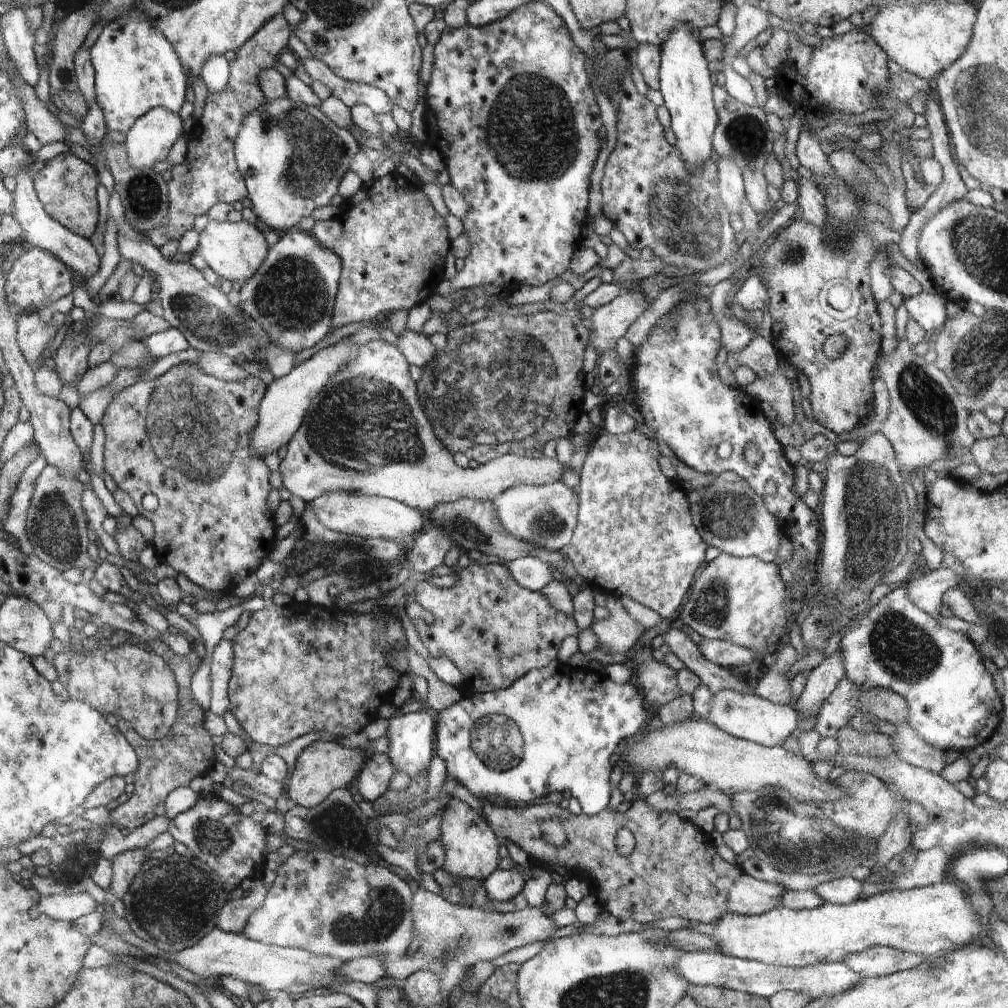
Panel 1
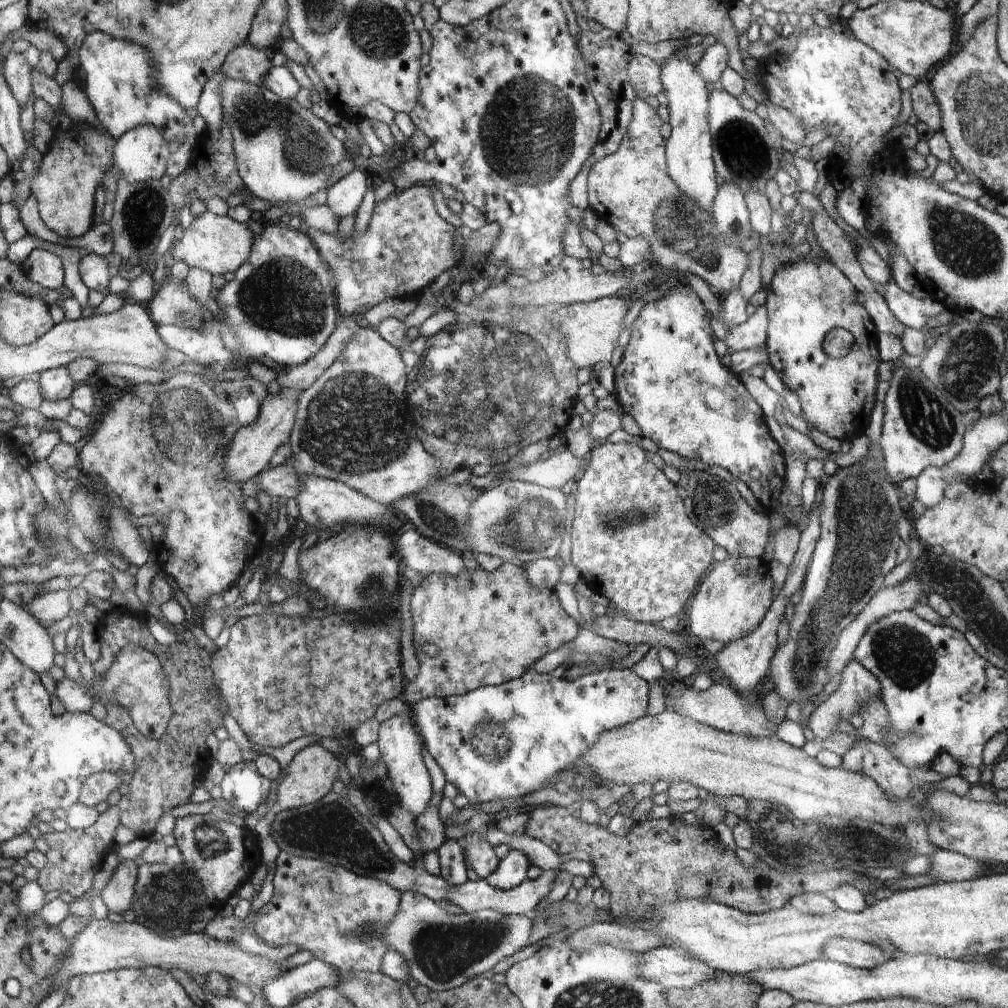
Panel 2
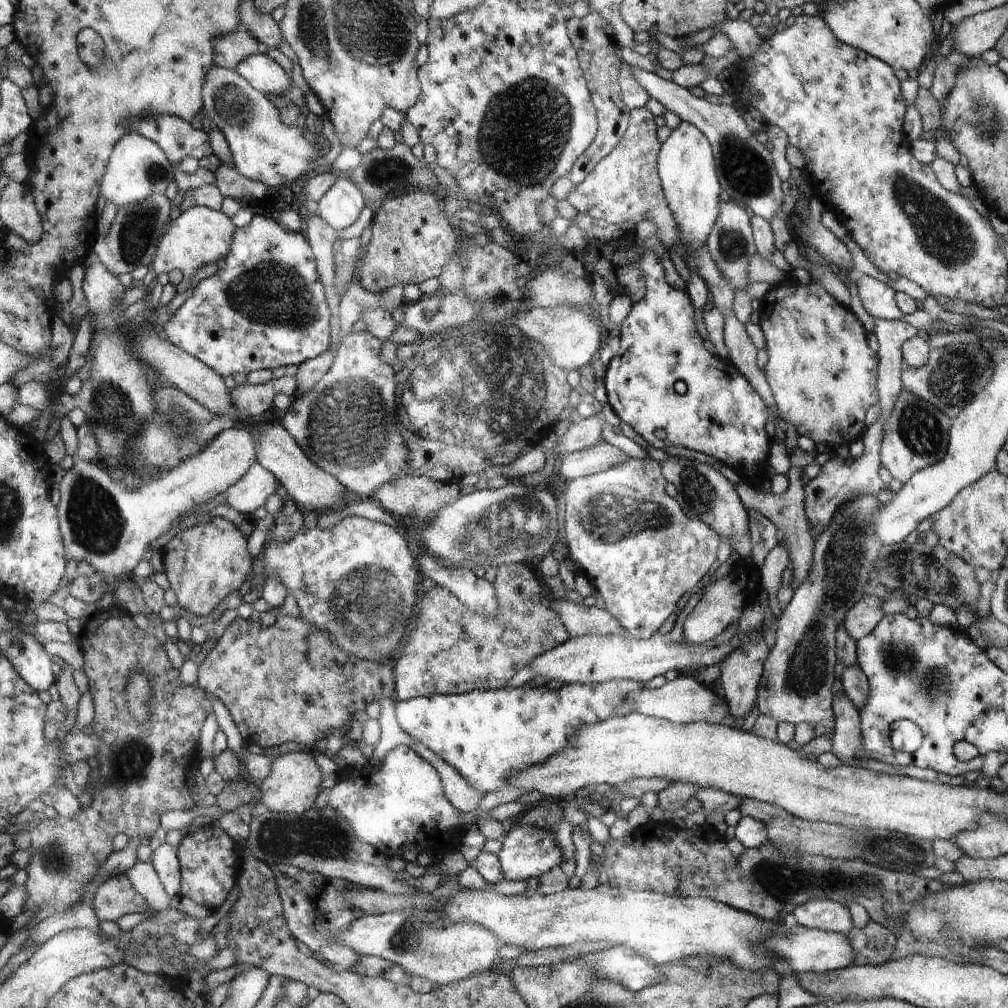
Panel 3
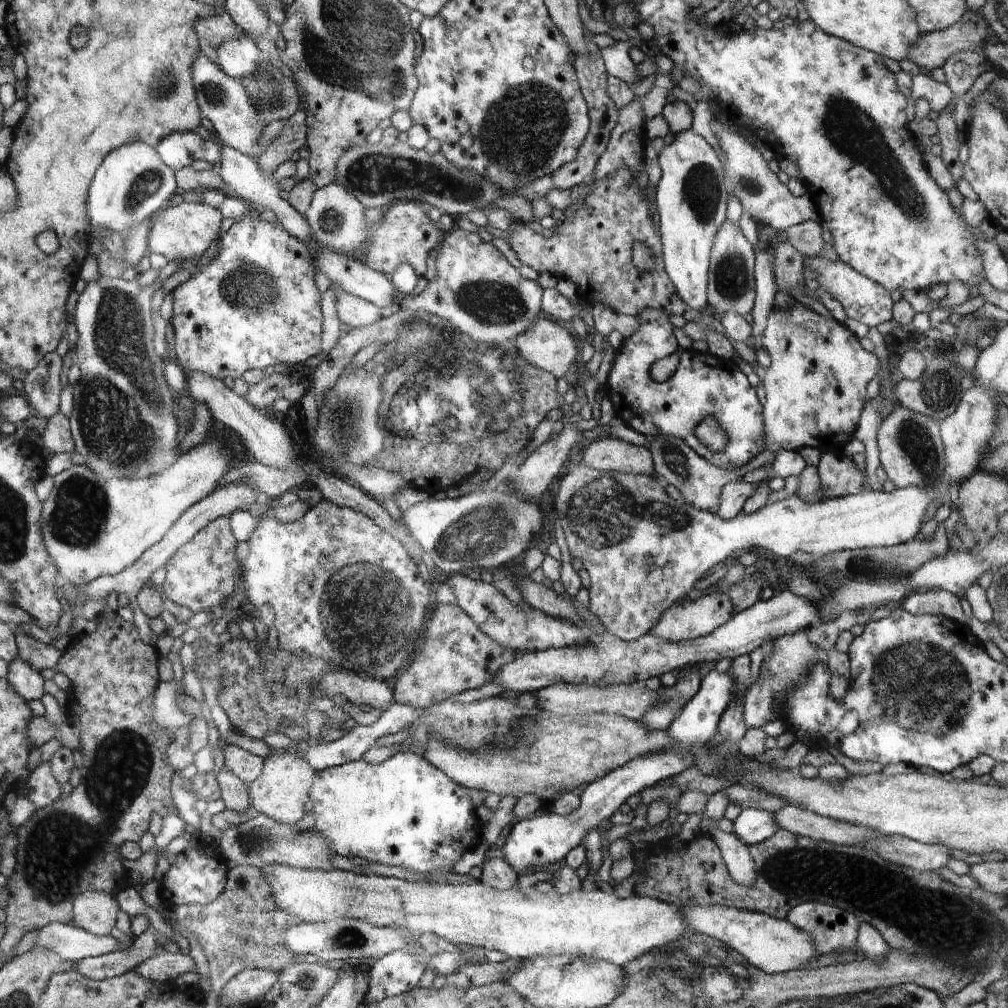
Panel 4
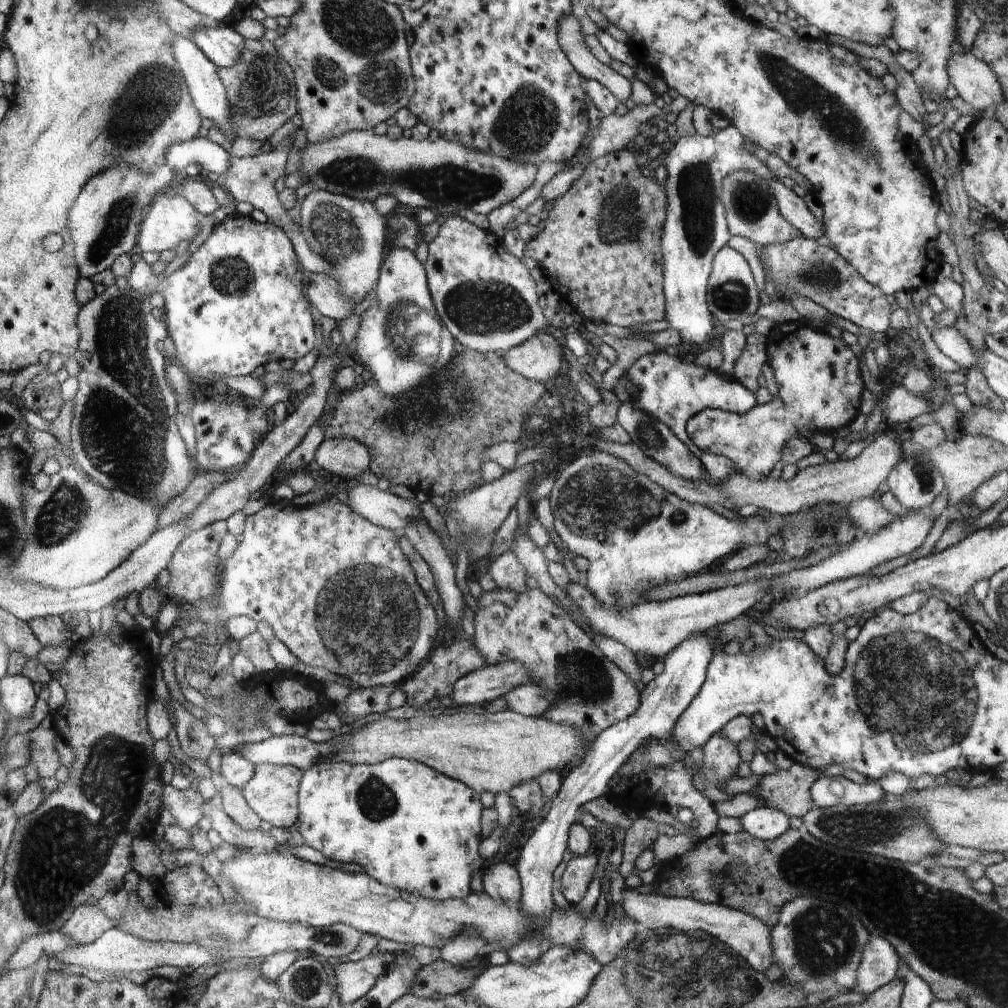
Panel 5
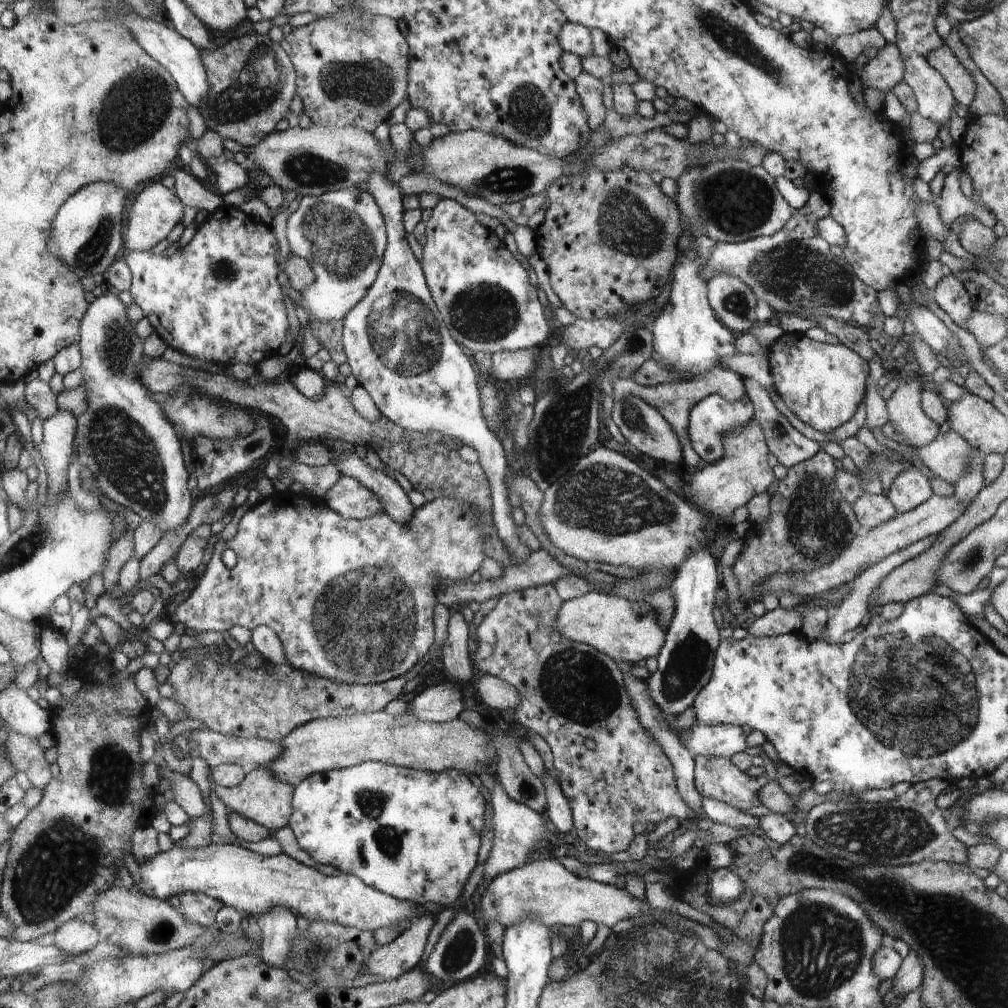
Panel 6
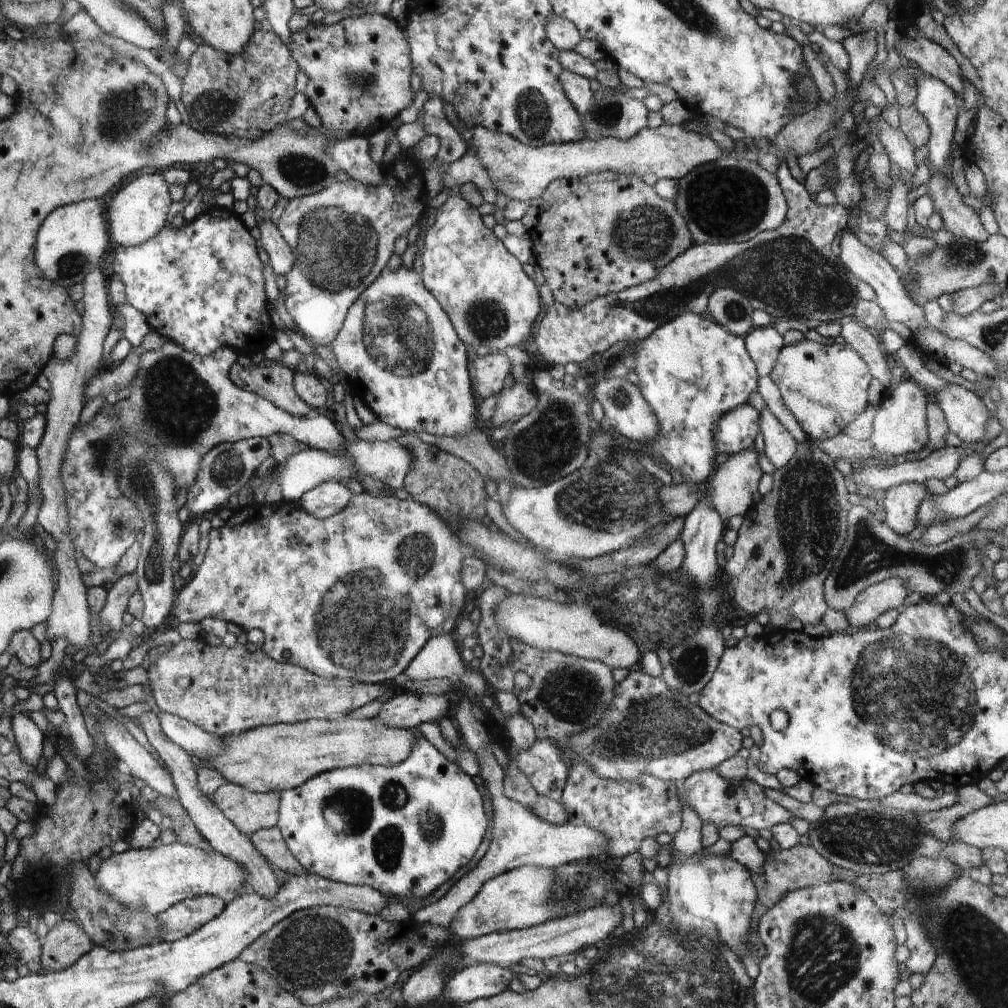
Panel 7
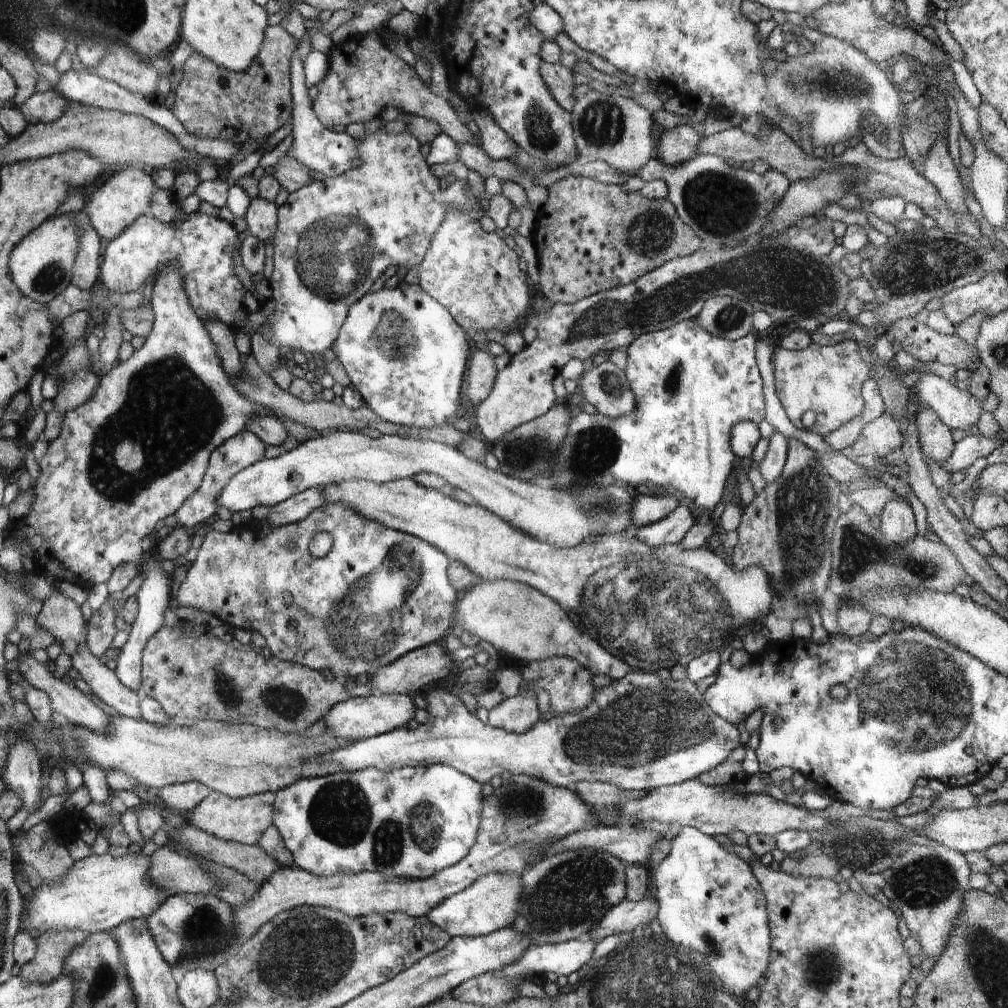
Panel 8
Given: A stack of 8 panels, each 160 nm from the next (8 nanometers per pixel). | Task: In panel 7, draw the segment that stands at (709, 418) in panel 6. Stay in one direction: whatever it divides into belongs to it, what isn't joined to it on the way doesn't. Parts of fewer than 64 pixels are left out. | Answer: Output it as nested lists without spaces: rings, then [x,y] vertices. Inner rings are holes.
[[[749,403],[720,415],[713,428],[715,449],[720,458],[754,447],[754,439],[761,430],[760,421],[759,412]]]

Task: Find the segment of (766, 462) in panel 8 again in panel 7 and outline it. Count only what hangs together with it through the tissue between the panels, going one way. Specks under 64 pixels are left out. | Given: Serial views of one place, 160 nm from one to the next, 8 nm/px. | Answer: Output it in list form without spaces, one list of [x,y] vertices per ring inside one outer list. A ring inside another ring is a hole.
[[[768,407],[761,410],[759,415],[761,420],[759,427],[765,442],[765,455],[776,469],[780,468],[796,454],[799,442]]]

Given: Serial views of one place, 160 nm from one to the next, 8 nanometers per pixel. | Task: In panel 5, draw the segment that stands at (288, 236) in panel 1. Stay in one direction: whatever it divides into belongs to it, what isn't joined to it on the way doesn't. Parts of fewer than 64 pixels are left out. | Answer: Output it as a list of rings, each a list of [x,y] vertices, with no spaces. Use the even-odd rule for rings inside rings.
[[[235,212],[214,228],[200,250],[189,256],[184,266],[171,276],[154,273],[152,266],[136,254],[126,278],[128,286],[136,292],[147,297],[161,297],[166,328],[174,341],[178,362],[189,376],[212,381],[213,376],[250,375],[258,366],[270,361],[300,360],[316,346],[314,318],[302,284],[306,276],[292,245],[288,234],[274,223],[260,223],[249,215]]]

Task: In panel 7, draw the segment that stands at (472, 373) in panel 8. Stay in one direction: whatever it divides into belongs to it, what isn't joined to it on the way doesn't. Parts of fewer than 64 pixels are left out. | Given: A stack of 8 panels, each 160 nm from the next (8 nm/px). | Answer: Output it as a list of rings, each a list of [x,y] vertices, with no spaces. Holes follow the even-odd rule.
[[[504,351],[478,355],[474,361],[475,391],[484,399],[499,394],[507,386],[506,378],[511,368]]]

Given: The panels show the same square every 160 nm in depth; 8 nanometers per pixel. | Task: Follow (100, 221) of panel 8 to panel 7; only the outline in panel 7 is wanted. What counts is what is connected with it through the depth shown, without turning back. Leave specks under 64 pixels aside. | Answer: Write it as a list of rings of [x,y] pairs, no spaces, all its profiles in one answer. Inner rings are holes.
[[[150,170],[134,176],[110,197],[107,204],[111,239],[120,247],[137,247],[152,240],[164,229],[170,204],[172,200],[168,194],[168,184],[160,171]]]

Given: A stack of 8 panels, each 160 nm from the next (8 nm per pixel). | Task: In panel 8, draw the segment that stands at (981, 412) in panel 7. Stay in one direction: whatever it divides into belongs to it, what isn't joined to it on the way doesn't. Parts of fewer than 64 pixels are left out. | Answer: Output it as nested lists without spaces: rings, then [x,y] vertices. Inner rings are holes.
[[[924,373],[911,389],[922,407],[930,407],[951,430],[965,430],[976,426],[983,413],[981,404],[970,392],[958,389],[950,381],[934,373]]]

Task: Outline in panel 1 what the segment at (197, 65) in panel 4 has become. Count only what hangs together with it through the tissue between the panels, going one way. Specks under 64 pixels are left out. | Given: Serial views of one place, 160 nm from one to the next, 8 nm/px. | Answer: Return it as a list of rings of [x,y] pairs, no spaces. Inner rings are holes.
[[[286,96],[272,102],[266,100],[266,104],[246,114],[236,141],[237,168],[249,186],[247,198],[252,202],[252,212],[277,234],[296,229],[304,216],[310,216],[312,210],[327,206],[332,200],[340,178],[346,174],[348,164],[356,158],[358,150],[360,144],[354,136],[333,124],[318,107],[292,101]]]

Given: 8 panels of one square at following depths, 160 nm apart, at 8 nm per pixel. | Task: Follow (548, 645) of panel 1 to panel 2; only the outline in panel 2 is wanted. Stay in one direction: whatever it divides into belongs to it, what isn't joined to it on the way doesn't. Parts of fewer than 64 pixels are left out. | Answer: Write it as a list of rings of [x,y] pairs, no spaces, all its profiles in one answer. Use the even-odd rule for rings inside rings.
[[[510,562],[503,563],[493,572],[480,567],[466,569],[466,573],[464,576],[428,575],[412,594],[413,644],[420,668],[415,678],[406,680],[402,700],[409,706],[424,698],[460,696],[479,687],[502,685],[521,678],[536,660],[572,642],[578,634],[576,622],[562,610],[553,590],[548,592],[542,590],[542,586],[534,585],[524,566],[514,566]]]

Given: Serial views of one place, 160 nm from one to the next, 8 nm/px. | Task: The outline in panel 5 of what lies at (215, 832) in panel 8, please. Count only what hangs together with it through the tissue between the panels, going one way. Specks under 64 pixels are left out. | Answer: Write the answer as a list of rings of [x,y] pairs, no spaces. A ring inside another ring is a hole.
[[[258,763],[254,776],[242,787],[250,808],[269,827],[288,828],[300,818],[300,784],[304,771],[292,765]]]

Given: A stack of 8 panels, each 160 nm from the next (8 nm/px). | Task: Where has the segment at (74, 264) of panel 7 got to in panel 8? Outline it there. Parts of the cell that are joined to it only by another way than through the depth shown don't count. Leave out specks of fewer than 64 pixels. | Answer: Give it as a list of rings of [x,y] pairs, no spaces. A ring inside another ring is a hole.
[[[65,213],[45,220],[36,231],[32,231],[25,239],[22,239],[10,255],[9,272],[12,273],[13,281],[21,289],[21,293],[34,302],[49,303],[73,282],[73,264],[76,263],[77,252],[80,251],[81,228],[71,219],[71,214],[74,213]]]

